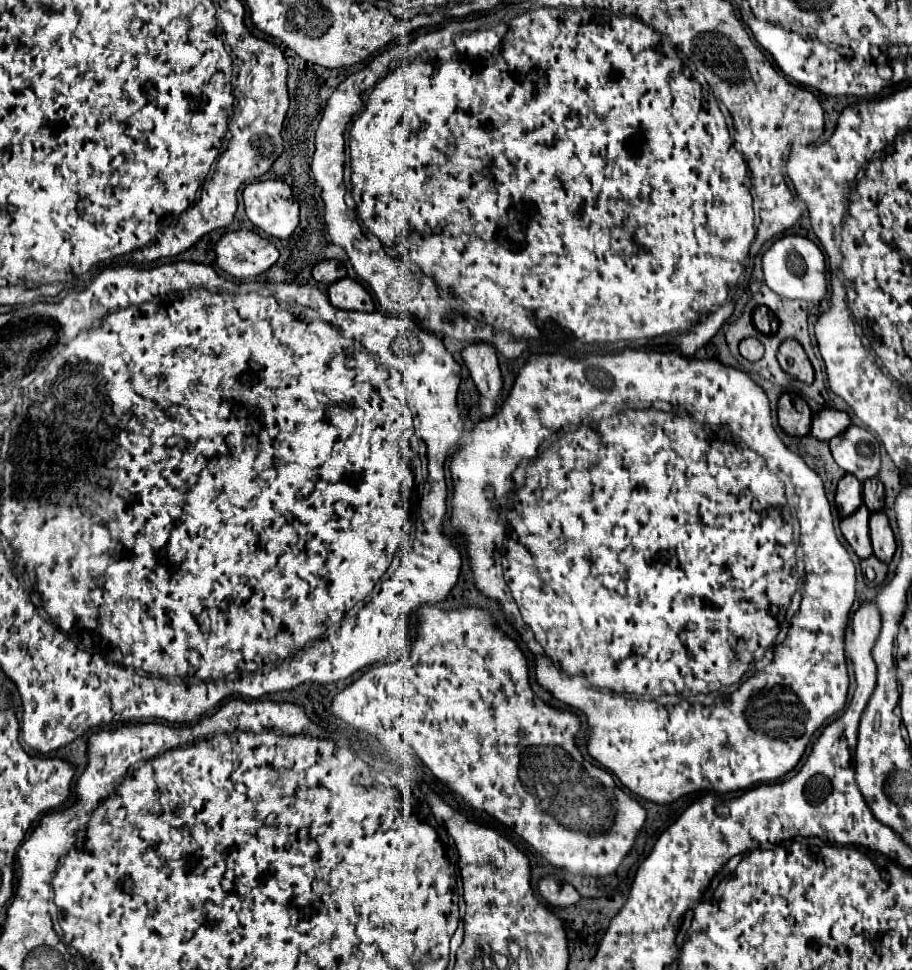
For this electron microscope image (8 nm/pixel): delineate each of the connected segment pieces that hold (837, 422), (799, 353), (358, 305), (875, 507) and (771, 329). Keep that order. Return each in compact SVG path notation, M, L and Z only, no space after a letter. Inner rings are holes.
M822 408L812 418L810 434L816 440L828 442L828 440L840 436L844 430L848 430L848 426L850 426L850 418L848 418L846 412L840 412L840 410L834 410L834 408Z
M796 340L782 342L778 350L778 362L786 374L790 374L794 380L800 380L804 384L814 382L814 368L804 352L804 348Z
M344 278L338 280L338 284L328 286L328 298L332 306L342 310L362 310L362 312L374 312L374 300L372 296L358 284L356 280Z
M870 478L862 484L864 492L864 504L870 512L882 512L884 510L884 486L878 478Z
M766 306L756 308L752 320L754 320L754 326L756 326L762 334L766 334L766 336L774 336L774 332L778 330L778 318L776 318L774 312L768 310Z

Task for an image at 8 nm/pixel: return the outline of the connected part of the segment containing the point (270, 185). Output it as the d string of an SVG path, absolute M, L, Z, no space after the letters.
M258 180L244 188L248 220L272 238L286 240L300 224L300 206L282 180Z

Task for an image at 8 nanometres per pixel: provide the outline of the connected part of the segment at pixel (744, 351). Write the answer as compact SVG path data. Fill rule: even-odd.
M746 338L740 342L740 354L750 362L758 362L764 354L764 348L756 338Z

